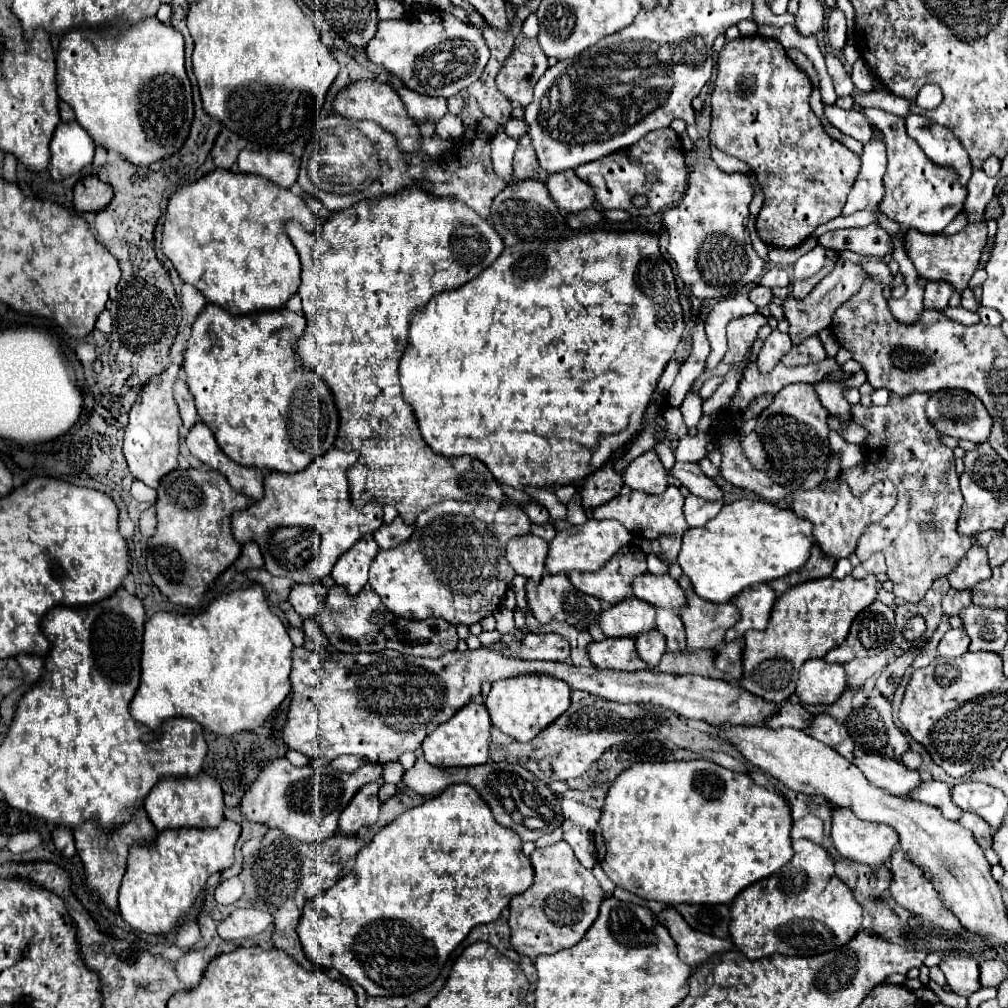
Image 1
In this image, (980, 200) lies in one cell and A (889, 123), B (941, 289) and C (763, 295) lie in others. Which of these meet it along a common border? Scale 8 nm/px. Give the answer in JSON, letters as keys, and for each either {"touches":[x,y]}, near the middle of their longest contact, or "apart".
{"A":{"touches":[965,199]},"B":"apart","C":"apart"}

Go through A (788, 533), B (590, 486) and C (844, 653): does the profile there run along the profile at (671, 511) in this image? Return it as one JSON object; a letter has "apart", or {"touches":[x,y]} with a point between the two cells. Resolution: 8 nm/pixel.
{"A":{"touches":[680,544]},"B":{"touches":[606,502]},"C":"apart"}

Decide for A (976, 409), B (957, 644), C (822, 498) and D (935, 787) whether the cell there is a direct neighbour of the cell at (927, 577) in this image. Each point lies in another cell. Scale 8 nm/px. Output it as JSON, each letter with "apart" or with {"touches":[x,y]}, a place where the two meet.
{"A":{"touches":[929,419]},"B":"apart","C":{"touches":[879,519]},"D":"apart"}

